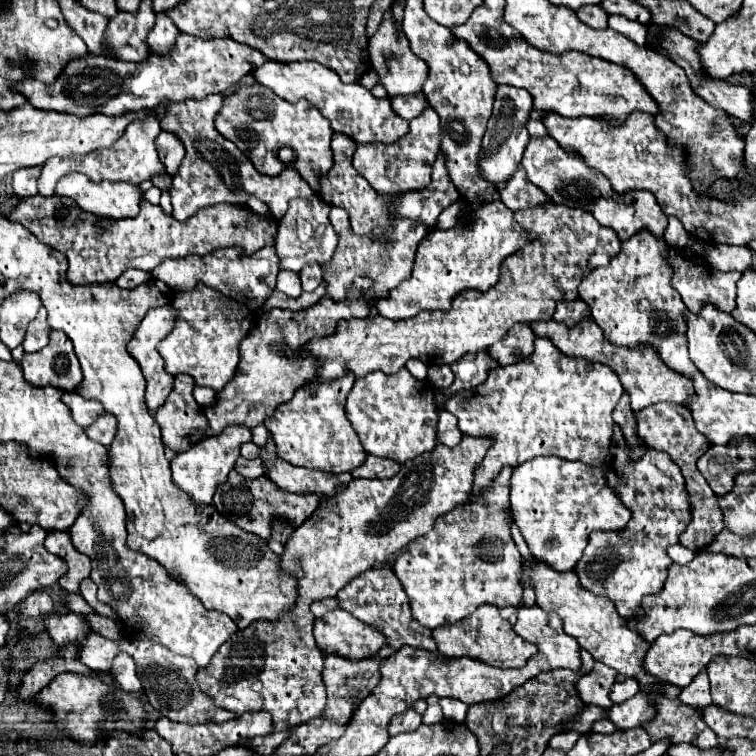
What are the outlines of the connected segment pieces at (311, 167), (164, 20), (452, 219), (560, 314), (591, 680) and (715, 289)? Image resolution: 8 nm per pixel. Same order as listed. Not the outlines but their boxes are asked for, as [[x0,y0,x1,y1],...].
[[216,86,334,196],[146,14,180,54],[438,208,456,230],[552,298,592,326],[576,661,616,708],[670,252,740,312]]

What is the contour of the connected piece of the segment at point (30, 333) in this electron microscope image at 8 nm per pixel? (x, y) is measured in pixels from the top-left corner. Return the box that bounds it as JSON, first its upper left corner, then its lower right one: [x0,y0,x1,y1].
[22,308,50,352]

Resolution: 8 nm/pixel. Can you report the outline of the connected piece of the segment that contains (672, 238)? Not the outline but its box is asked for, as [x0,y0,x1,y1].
[664,218,688,248]

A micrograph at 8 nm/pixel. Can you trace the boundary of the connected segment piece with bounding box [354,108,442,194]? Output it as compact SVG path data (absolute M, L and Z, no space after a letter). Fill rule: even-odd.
M426 108L418 118L410 120L410 130L398 142L386 144L366 144L356 146L354 168L370 182L380 194L400 194L408 190L418 190L430 184L432 164L440 152L440 120L432 108Z

